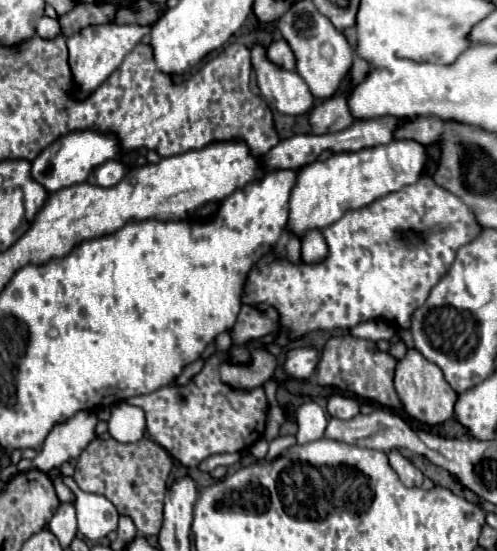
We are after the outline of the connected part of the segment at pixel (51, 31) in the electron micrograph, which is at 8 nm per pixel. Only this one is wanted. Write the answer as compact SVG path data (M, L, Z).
M43 16L37 24L37 36L41 36L41 38L55 38L59 32L61 32L61 28L59 28L57 20L53 20L53 18Z

